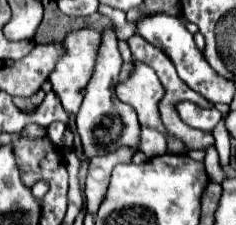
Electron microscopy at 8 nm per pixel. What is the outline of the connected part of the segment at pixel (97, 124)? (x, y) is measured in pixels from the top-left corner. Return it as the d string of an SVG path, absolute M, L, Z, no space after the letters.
M112 31L102 33L102 45L98 51L98 63L94 69L94 75L86 87L84 103L80 107L80 113L76 115L76 131L82 139L82 159L90 161L96 155L106 155L116 151L120 145L128 145L132 149L138 149L138 135L140 135L140 125L136 111L118 101L114 87L118 83L118 73L122 69L122 57L118 51L118 39Z

